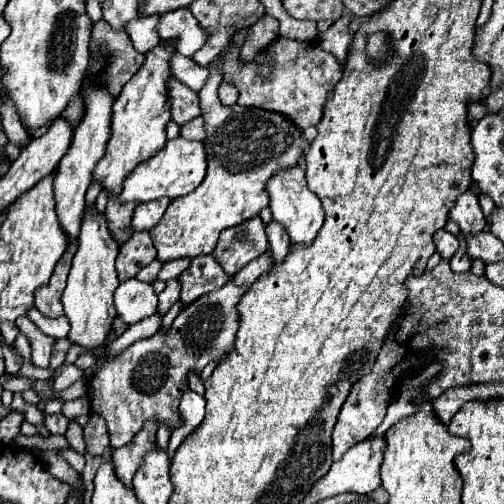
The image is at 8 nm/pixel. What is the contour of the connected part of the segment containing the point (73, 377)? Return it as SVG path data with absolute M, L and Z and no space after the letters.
M74 364L67 366L57 378L54 380L54 388L61 391L75 383L80 377L84 376L84 372Z

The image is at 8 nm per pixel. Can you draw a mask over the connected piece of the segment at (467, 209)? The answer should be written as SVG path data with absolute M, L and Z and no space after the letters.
M466 191L460 195L460 199L456 199L450 219L458 223L464 235L476 235L486 229L486 217L478 205L478 197L472 191Z

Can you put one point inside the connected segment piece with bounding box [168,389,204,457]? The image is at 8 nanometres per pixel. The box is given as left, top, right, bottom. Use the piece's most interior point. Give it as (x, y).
(191, 410)

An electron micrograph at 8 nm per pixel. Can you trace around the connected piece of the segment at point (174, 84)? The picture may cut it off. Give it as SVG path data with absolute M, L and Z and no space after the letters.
M170 77L166 81L168 87L168 99L170 99L170 109L172 109L172 121L178 125L184 125L192 121L194 117L200 115L198 107L198 95L188 87Z

